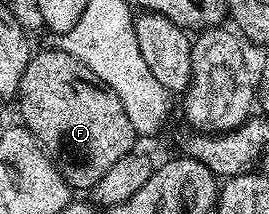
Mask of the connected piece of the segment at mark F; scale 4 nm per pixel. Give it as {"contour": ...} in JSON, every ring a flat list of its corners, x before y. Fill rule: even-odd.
{"contour":[[55,47,45,53,36,52,31,62,25,67,25,75,21,75,21,87,17,98,22,124,35,137,40,147,52,161,58,164,60,172,72,190,89,191,117,163,117,159,125,159,127,153,136,148,137,135,133,131,133,123,129,123,129,115,125,115,125,107,121,107,121,99,103,82,98,81,73,55]]}

